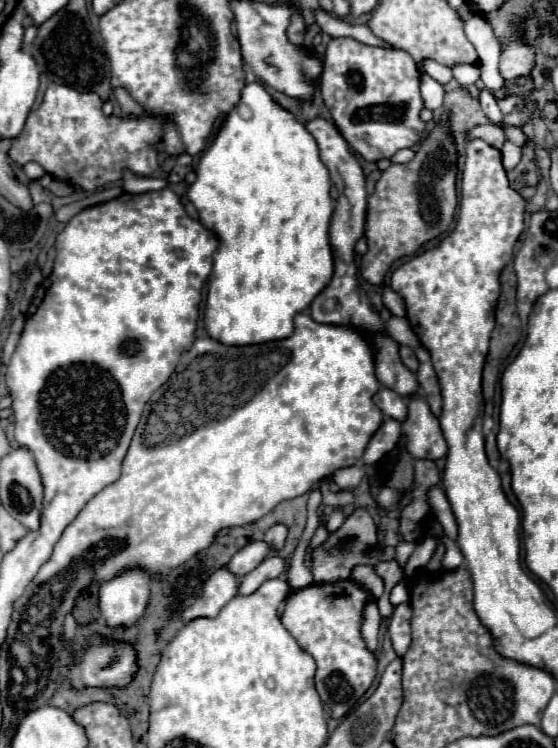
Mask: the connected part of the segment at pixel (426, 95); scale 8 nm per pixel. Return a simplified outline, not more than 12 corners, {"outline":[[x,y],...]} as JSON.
{"outline":[[421,76],[421,96],[425,108],[437,110],[445,90],[431,76]]}

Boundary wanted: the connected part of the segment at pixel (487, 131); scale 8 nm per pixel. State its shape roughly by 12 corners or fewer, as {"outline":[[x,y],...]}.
{"outline":[[477,124],[469,128],[467,140],[481,138],[501,148],[505,132],[495,124]]}

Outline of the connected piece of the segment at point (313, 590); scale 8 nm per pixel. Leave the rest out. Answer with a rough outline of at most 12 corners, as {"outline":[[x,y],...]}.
{"outline":[[351,578],[291,590],[281,622],[343,718],[377,658],[361,638],[369,590]]}

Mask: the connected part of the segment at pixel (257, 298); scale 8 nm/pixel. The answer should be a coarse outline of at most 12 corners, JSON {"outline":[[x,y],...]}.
{"outline":[[241,90],[187,192],[203,318],[283,340],[333,276],[315,138]]}

